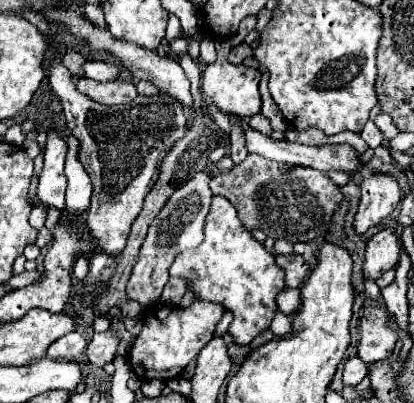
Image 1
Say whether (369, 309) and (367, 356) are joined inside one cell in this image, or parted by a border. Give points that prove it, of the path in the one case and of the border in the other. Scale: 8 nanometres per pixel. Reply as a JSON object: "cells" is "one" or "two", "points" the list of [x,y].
{"cells":"one","points":[[382,347]]}

